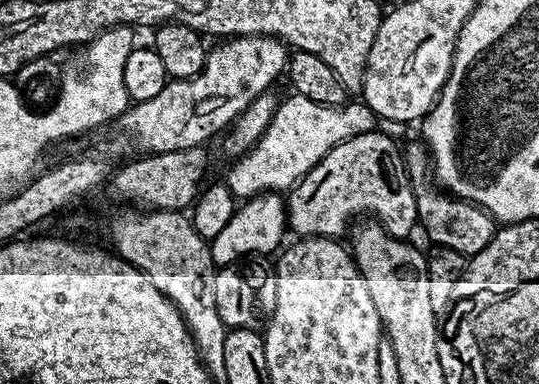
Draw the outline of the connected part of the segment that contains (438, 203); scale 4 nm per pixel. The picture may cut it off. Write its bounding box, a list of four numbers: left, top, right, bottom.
[405,144,496,259]

